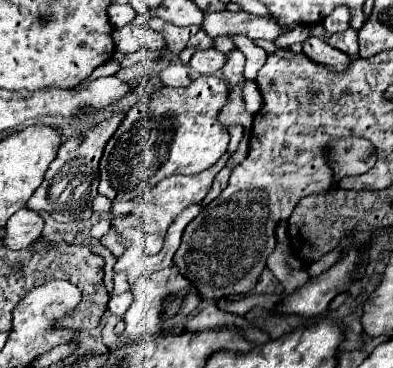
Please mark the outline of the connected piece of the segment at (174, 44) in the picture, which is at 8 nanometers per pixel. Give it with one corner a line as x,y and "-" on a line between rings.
151,17
149,25
167,39
167,51
171,53
181,53
187,47
189,37
199,31
199,27
177,27
171,23
163,23
163,19
157,17

